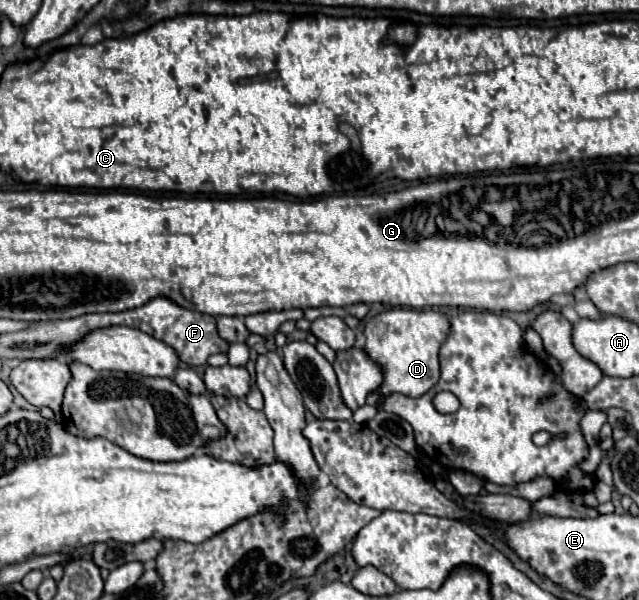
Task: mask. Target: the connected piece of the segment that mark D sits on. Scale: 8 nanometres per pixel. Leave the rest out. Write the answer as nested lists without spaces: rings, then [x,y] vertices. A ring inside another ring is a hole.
[[[388,309],[378,315],[374,315],[366,327],[366,345],[364,351],[366,355],[380,363],[382,367],[382,385],[370,393],[366,399],[368,405],[376,405],[380,395],[390,395],[390,393],[402,393],[408,397],[420,397],[426,391],[430,391],[440,377],[438,369],[438,349],[442,341],[446,339],[446,333],[450,329],[450,323],[446,315],[436,313],[436,311],[414,311],[414,309]],[[382,321],[386,325],[386,333],[382,337],[376,337],[372,333],[372,323]]]

